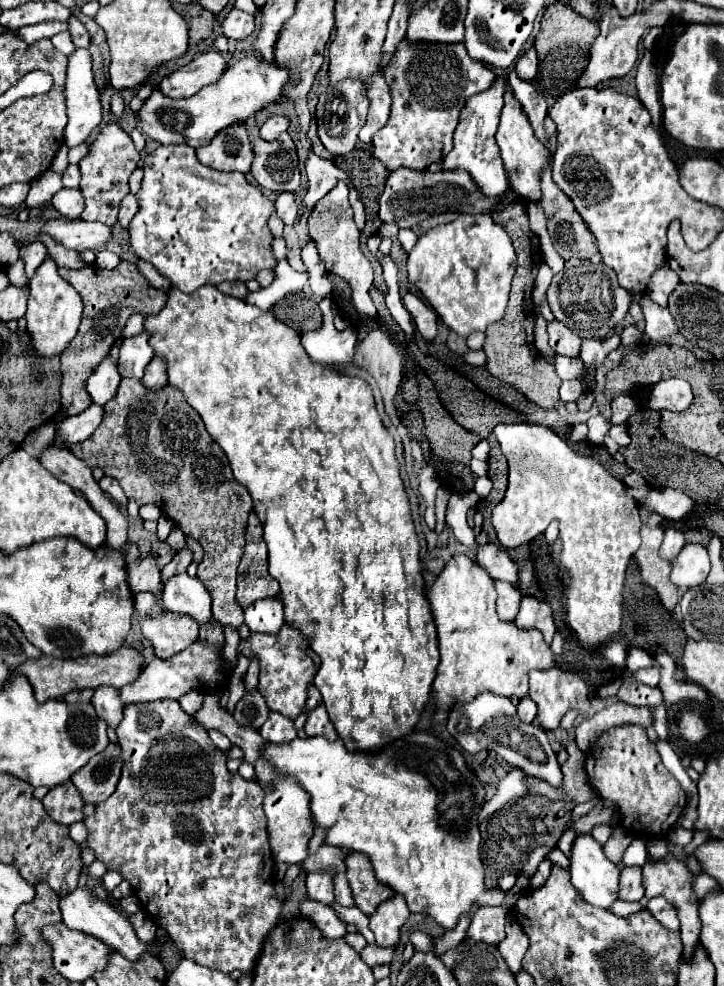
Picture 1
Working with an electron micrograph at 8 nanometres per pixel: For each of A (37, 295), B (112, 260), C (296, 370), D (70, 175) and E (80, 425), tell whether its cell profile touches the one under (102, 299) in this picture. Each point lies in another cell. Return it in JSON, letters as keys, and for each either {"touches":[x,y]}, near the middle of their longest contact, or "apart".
{"A":{"touches":[82,304]},"B":{"touches":[106,267]},"C":{"touches":[162,307]},"D":"apart","E":{"touches":[79,412]}}

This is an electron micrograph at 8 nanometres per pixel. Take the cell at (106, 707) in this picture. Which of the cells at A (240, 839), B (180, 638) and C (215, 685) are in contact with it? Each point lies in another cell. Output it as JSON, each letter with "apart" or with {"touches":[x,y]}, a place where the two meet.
{"A":{"touches":[122,716]},"B":"apart","C":{"touches":[119,697]}}

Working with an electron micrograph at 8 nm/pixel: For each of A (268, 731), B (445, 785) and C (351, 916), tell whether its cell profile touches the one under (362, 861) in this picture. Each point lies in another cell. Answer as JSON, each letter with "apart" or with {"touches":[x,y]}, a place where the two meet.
{"A":"apart","B":{"touches":[374,870]},"C":{"touches":[362,911]}}

